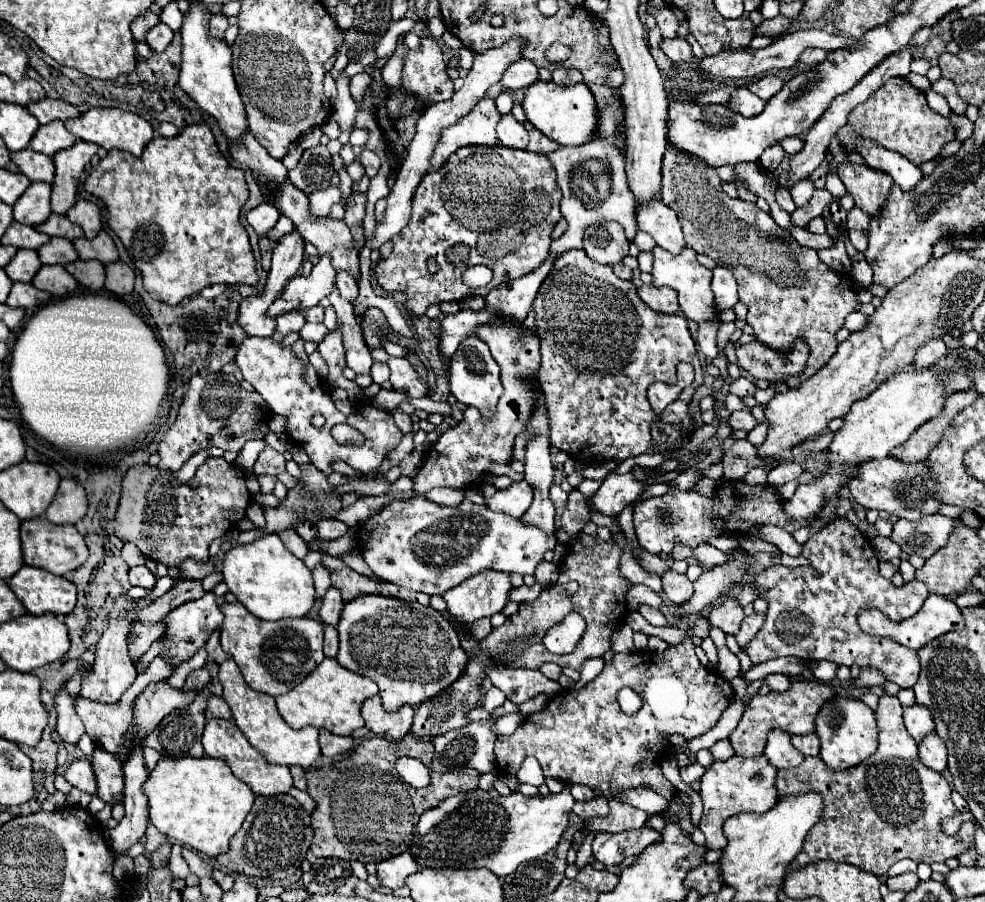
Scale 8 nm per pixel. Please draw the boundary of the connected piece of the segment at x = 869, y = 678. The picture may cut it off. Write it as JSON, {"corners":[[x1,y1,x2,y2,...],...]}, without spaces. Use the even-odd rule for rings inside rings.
{"corners":[[862,668,860,678,854,680,856,686,882,686,886,682,886,678,882,678,882,674,878,674,878,670,866,670]]}

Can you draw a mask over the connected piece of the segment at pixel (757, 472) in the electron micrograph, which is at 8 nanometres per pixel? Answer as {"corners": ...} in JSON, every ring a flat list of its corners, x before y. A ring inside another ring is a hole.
{"corners":[[752,468,752,470,744,476,744,482,748,482,750,486,754,486,754,484,766,484,766,476,768,476,766,470,762,470,762,468]]}

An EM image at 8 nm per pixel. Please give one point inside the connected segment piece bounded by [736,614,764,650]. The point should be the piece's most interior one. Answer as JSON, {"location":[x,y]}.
{"location":[751,625]}

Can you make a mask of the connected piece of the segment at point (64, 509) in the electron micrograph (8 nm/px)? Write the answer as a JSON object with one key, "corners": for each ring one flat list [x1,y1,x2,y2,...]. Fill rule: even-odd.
{"corners":[[70,478,60,482,60,488,46,510,46,518,54,524,76,524,84,518,88,508,84,488]]}

